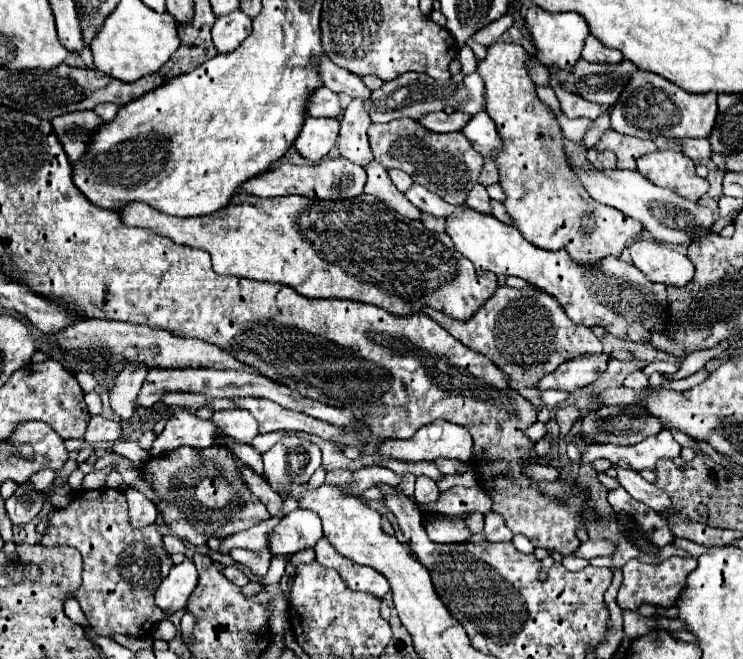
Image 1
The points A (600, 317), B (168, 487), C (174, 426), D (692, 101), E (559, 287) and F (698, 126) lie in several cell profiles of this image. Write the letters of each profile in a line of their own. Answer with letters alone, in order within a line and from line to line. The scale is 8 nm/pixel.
A E
B
C
D F

